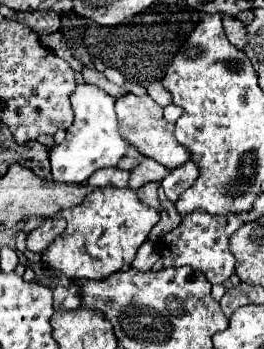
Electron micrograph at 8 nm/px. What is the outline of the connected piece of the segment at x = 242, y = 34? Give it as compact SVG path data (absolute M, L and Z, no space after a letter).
M223 16L223 28L233 46L237 46L237 48L247 46L247 26L243 22L239 22L233 16Z

